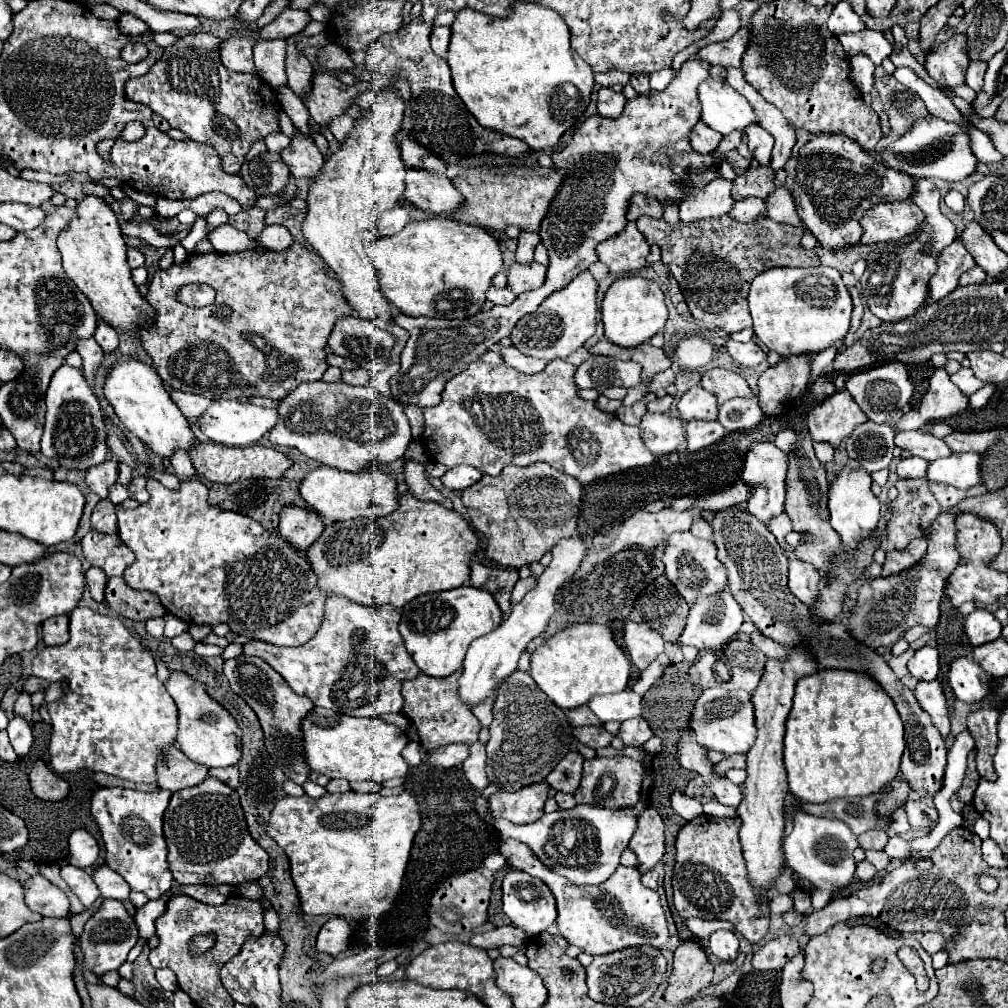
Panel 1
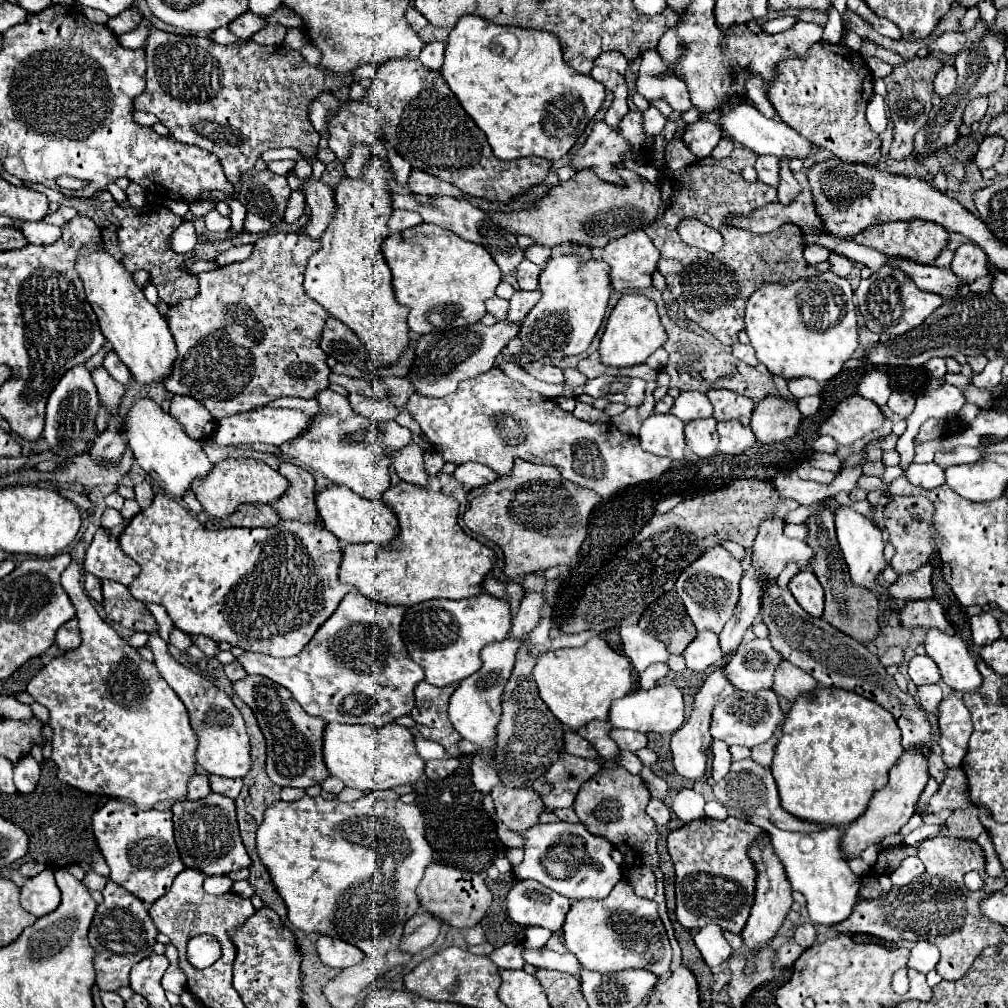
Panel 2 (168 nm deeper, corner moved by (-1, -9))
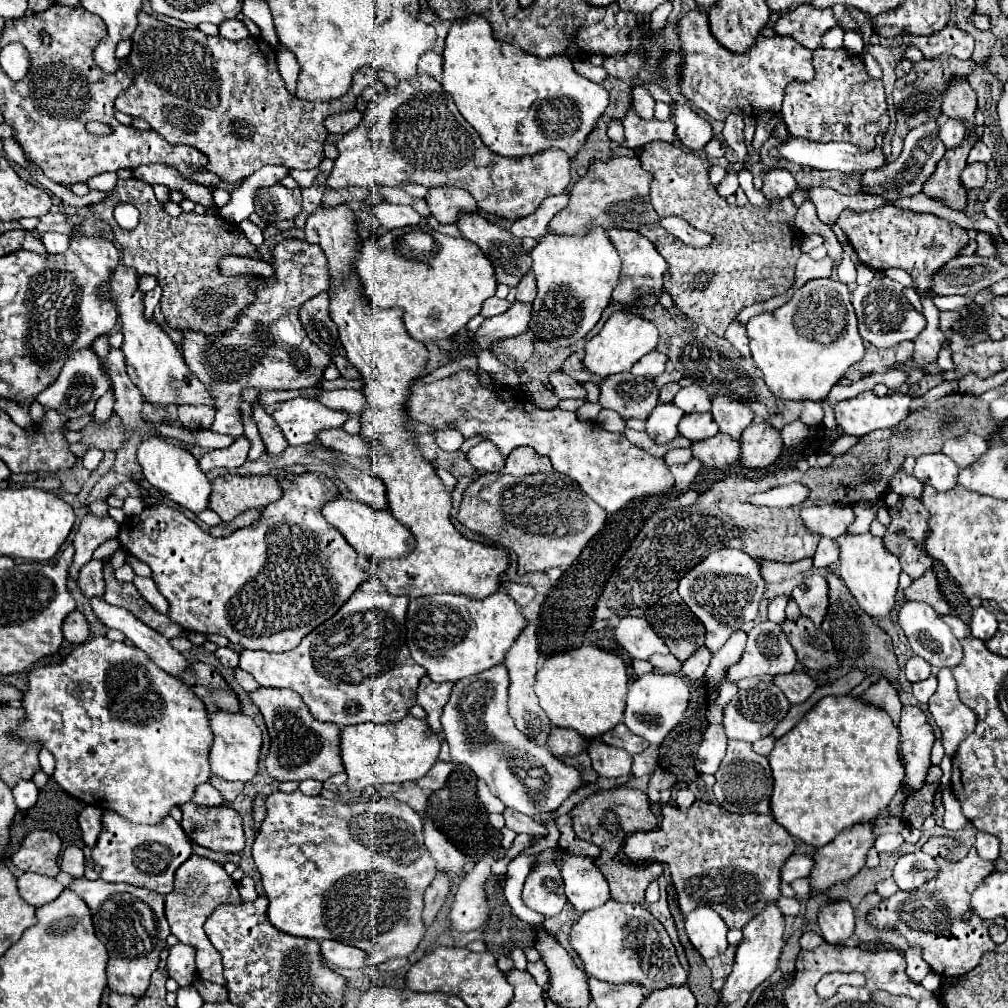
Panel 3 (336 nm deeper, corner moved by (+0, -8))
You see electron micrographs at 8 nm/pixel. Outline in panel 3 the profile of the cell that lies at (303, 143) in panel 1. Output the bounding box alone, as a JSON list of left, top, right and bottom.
[306,205,358,281]

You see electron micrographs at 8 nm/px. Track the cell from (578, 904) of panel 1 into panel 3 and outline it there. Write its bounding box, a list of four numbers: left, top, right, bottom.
[570,899,688,991]

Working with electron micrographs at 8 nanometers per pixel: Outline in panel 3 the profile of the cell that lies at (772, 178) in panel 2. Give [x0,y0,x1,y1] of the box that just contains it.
[762,169,796,201]

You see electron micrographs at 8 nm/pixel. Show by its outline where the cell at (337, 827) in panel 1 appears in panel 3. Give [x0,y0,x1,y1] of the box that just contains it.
[252,791,436,965]

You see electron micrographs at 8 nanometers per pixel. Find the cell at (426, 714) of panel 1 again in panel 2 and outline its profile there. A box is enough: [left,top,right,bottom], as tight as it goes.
[411,682,461,756]

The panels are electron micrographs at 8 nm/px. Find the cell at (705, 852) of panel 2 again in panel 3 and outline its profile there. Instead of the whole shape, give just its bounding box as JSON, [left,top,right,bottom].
[624,790,794,929]

